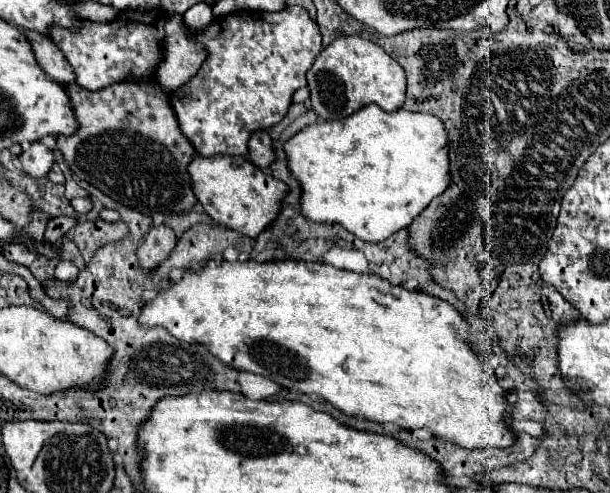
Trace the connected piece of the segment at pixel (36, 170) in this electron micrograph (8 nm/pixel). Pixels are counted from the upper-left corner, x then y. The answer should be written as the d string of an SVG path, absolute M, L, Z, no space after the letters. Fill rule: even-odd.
M33 142L27 150L23 150L21 166L33 178L47 176L53 166L53 152L47 146L43 146L41 142Z

